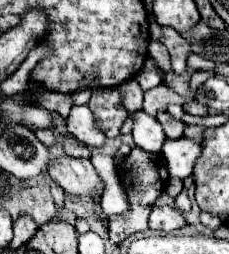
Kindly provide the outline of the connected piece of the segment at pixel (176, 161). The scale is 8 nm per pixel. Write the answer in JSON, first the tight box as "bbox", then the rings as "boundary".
{"bbox":[162,136,202,178],"boundary":[[[186,136],[178,138],[178,140],[166,140],[166,144],[162,146],[162,154],[168,162],[168,172],[170,178],[186,178],[192,174],[194,164],[198,160],[198,156],[202,154],[202,146]]]}

